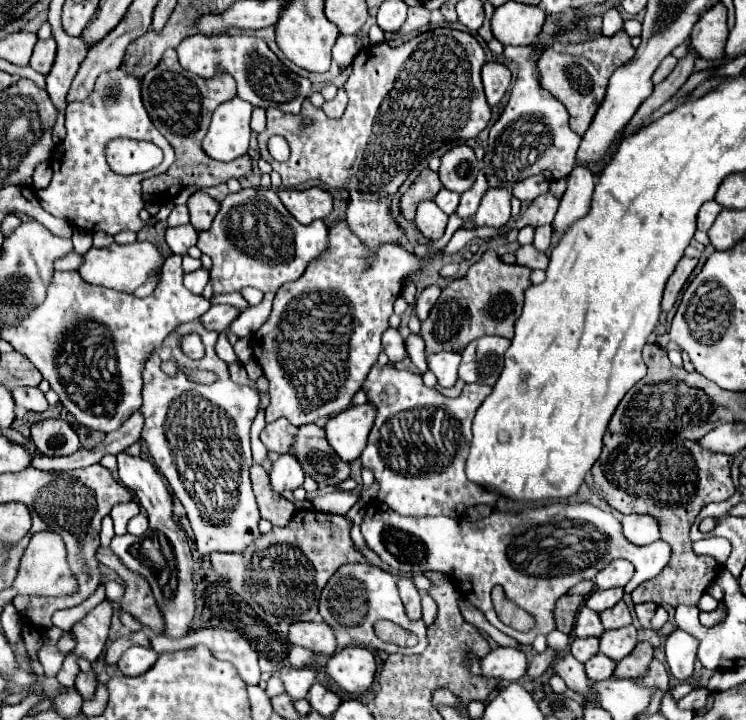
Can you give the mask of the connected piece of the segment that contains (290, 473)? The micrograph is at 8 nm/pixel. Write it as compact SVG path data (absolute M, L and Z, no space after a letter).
M292 453L280 455L274 461L274 469L270 473L270 485L276 493L280 493L284 489L294 491L296 487L302 485L302 481L304 481L304 469Z

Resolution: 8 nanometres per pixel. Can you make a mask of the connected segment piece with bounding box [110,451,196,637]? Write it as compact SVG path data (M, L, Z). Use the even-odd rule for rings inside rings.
M125 451L117 456L118 477L124 487L128 487L140 501L142 509L148 513L150 519L150 529L132 541L120 541L120 543L110 543L110 549L114 555L120 557L120 561L132 569L134 573L140 573L152 587L152 593L156 597L156 603L160 611L164 613L166 629L164 635L168 637L182 637L188 633L192 617L194 617L194 581L192 581L192 571L194 571L194 559L192 559L192 547L188 543L188 537L184 529L176 525L172 519L172 499L168 493L168 487L164 483L164 477L154 469L154 465L148 460L143 460L140 456L130 457Z

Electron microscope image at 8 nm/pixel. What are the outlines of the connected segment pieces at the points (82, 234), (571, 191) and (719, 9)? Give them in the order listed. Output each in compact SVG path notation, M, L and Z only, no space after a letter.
M74 229L72 243L74 243L74 251L82 255L82 253L86 253L92 247L92 233L88 233L84 229Z
M586 165L574 167L574 171L568 175L568 189L560 201L560 209L552 221L552 227L558 233L564 233L576 219L588 213L592 189L592 171Z
M716 3L700 21L694 25L690 41L700 57L704 59L722 59L724 45L728 39L728 25L726 25L726 9L722 3Z

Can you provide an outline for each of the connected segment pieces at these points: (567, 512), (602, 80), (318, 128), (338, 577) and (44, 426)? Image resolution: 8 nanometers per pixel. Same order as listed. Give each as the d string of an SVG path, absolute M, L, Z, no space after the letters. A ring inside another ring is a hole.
M554 503L554 505L542 505L536 509L522 509L516 513L510 511L496 511L486 519L478 521L464 521L464 519L452 519L452 517L404 517L394 513L392 509L386 507L372 507L364 519L362 519L362 537L366 545L380 555L384 563L388 563L392 569L398 569L402 573L426 573L426 571L442 571L454 579L458 585L458 591L464 599L468 599L474 607L478 607L490 625L500 629L502 633L514 637L520 643L532 643L538 633L548 635L554 625L554 603L568 593L570 587L580 583L582 579L594 581L596 573L610 563L612 559L628 559L634 565L634 577L628 581L624 587L626 593L632 593L642 581L648 581L656 577L668 563L670 559L670 547L664 541L654 541L646 547L636 547L628 543L622 535L622 525L620 521L612 515L606 513L590 503ZM494 585L502 585L506 591L506 597L514 601L518 607L526 609L534 617L534 627L530 631L516 631L508 625L504 625L492 607L490 601L490 589Z
M620 31L614 37L600 37L598 41L586 41L580 45L552 45L540 57L540 75L542 85L548 89L558 101L562 101L570 113L570 127L584 135L600 101L604 99L608 79L616 71L616 67L628 63L634 57L634 47L630 45L630 37Z
M434 29L434 31L428 31L428 33L418 35L416 39L408 41L408 43L402 43L402 45L398 45L398 47L390 47L388 43L366 47L366 49L362 49L362 51L354 57L352 73L350 73L350 77L348 77L348 81L346 81L346 85L344 85L344 87L346 87L346 93L348 93L348 107L346 107L344 115L342 115L340 119L330 119L330 117L326 117L326 113L322 111L322 107L314 107L308 99L304 101L302 111L300 111L298 115L282 113L280 109L272 109L272 107L270 107L270 109L266 111L266 115L268 115L268 125L266 125L264 133L258 135L260 157L266 159L266 161L272 165L272 169L282 177L282 186L286 189L294 188L300 185L300 183L308 181L308 179L320 179L320 181L328 183L328 187L332 187L332 189L346 189L346 191L350 193L350 205L348 205L348 209L346 209L346 221L348 221L350 229L356 231L356 235L358 235L368 247L372 247L372 249L374 249L374 247L380 247L382 243L394 243L394 245L398 245L400 239L404 237L404 231L402 231L402 229L392 221L392 217L390 217L390 207L388 207L388 205L390 205L392 195L398 191L398 187L404 183L404 179L406 179L406 177L410 175L410 171L420 163L422 157L426 157L428 153L440 149L440 147L446 145L446 143L452 143L452 141L458 141L458 139L474 139L482 129L486 129L486 125L488 125L488 121L490 121L490 105L486 103L484 89L482 89L482 79L480 79L480 69L482 69L484 63L486 63L486 55L484 55L484 49L480 47L480 43L476 41L476 37L472 37L470 33L454 31L454 29ZM302 117L312 117L312 125L310 125L310 127L304 127L304 125L302 125ZM272 135L282 135L282 137L288 141L288 145L290 145L290 157L288 157L288 161L276 163L276 161L270 157L270 153L268 153L268 149L266 149L266 141L268 141Z
M356 563L356 565L342 565L328 581L328 585L322 589L322 597L320 597L320 615L322 619L334 629L334 631L346 631L350 633L352 639L356 639L362 647L372 647L372 649L380 649L386 653L404 653L404 655L414 655L414 653L422 653L428 645L426 641L426 625L422 621L410 621L404 613L404 605L400 601L398 595L398 587L396 587L396 579L370 565L370 563ZM378 619L386 619L392 621L396 625L400 625L402 629L414 633L418 637L418 643L414 647L398 647L386 641L380 641L374 631L372 625Z
M44 419L32 425L30 439L46 457L62 457L80 449L78 435L62 419Z

